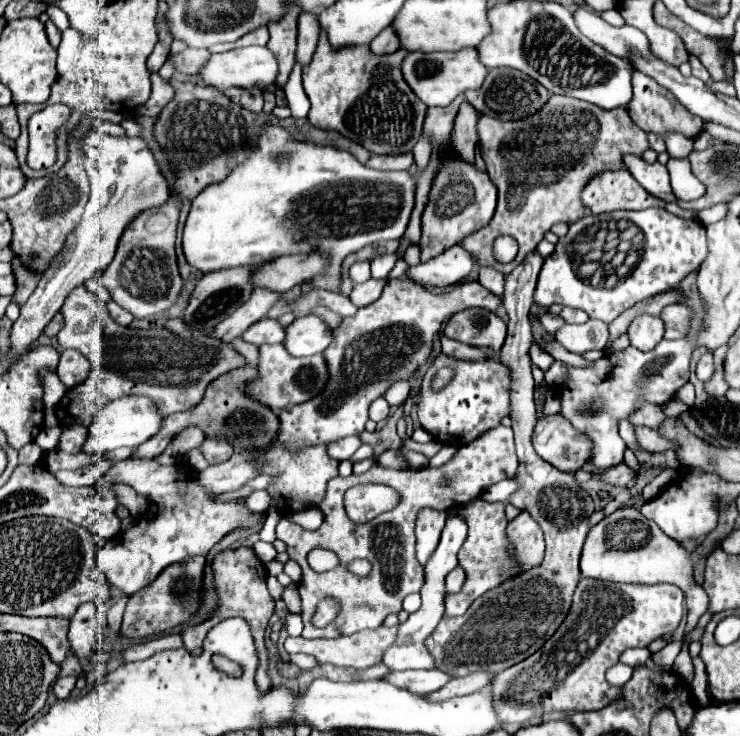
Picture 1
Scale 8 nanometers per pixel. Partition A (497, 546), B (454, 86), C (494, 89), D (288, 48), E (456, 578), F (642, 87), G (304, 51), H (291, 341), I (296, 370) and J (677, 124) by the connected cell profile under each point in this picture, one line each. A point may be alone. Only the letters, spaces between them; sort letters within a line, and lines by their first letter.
A
B
C
D
E
F J
G
H
I

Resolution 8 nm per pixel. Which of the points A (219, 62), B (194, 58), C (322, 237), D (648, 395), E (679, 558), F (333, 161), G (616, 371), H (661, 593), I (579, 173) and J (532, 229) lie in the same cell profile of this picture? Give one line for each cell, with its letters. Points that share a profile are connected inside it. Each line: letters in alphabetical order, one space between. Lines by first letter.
A
B
C F
D G
E
H
I J

